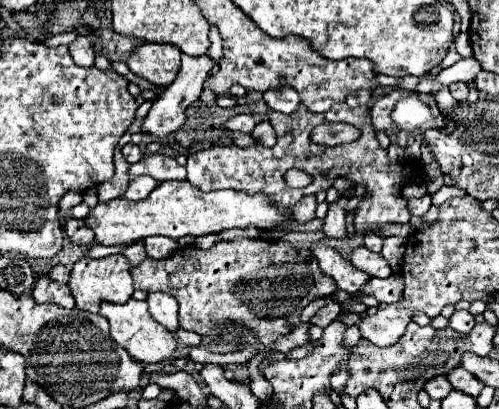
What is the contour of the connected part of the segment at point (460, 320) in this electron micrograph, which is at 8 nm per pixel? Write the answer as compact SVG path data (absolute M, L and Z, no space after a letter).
M456 310L450 318L450 328L454 328L460 334L468 334L474 328L474 316L468 310Z

